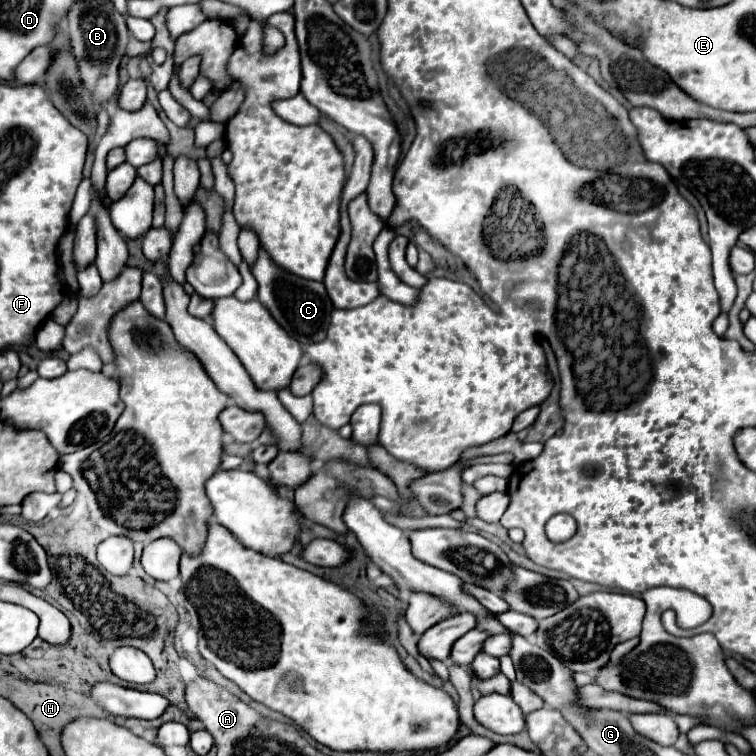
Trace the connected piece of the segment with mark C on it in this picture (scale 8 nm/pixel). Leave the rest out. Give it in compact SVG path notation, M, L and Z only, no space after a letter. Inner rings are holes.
M262 248L258 252L256 264L252 266L252 274L258 282L258 300L268 308L272 318L292 338L296 338L300 344L314 344L326 338L326 332L330 326L332 302L322 282L312 282L312 280L302 280L298 276L290 276L286 270L274 266Z

